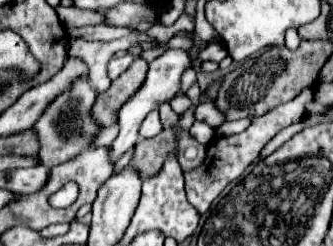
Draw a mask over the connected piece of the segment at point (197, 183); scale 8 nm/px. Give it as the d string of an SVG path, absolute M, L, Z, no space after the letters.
M315 85L307 87L299 97L295 97L293 101L289 103L283 103L275 109L271 109L269 113L261 115L261 117L253 117L253 123L239 135L233 135L233 137L217 137L209 143L207 147L207 157L205 161L197 167L197 169L191 169L185 173L185 191L187 191L187 201L197 207L199 213L205 213L211 203L219 197L219 193L231 183L235 181L237 177L241 177L247 167L259 157L261 149L285 127L289 127L291 123L299 123L307 117L307 109L305 105L309 101L313 101L313 91L315 91Z

